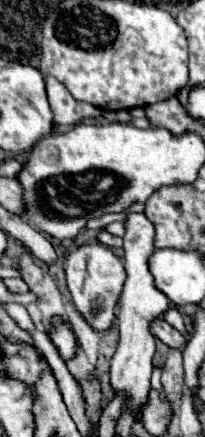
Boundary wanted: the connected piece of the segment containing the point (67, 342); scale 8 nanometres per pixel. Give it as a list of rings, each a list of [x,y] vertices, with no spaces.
[[[55,319],[51,339],[53,339],[53,343],[59,349],[63,359],[73,357],[73,353],[75,353],[75,335],[73,335],[73,331],[67,323],[63,323],[61,319]]]

